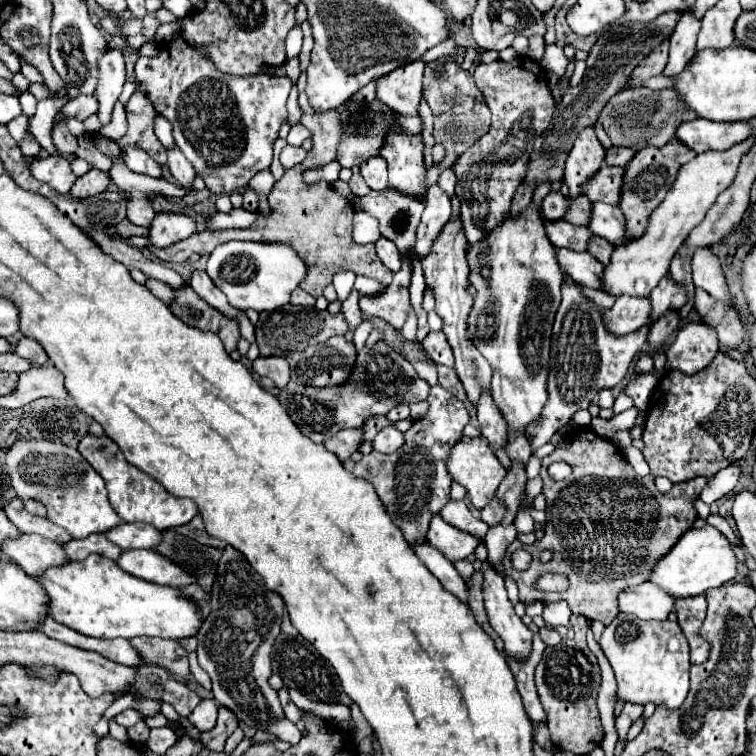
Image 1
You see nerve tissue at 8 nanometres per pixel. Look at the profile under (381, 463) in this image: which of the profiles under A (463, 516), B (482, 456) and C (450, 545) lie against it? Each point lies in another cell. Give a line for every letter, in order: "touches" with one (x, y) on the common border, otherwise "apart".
A: touches (443, 506)
B: touches (447, 459)
C: touches (429, 525)

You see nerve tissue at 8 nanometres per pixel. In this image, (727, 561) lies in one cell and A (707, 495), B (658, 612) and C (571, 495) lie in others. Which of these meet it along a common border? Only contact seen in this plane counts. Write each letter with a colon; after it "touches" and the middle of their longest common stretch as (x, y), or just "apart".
A: apart
B: touches (663, 589)
C: touches (668, 552)

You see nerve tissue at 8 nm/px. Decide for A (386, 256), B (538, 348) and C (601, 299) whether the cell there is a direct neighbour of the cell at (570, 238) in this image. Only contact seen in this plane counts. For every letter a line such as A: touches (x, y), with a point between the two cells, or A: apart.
A: apart
B: touches (548, 236)
C: apart

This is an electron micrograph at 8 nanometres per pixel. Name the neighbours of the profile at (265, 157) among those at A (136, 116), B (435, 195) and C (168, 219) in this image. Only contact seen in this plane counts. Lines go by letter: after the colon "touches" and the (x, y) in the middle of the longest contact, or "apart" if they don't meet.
A: touches (149, 100)
B: apart
C: apart

